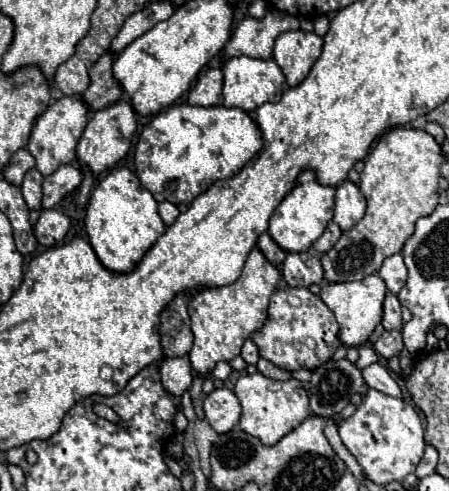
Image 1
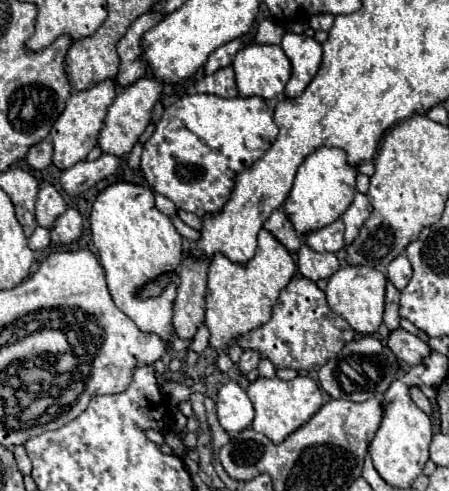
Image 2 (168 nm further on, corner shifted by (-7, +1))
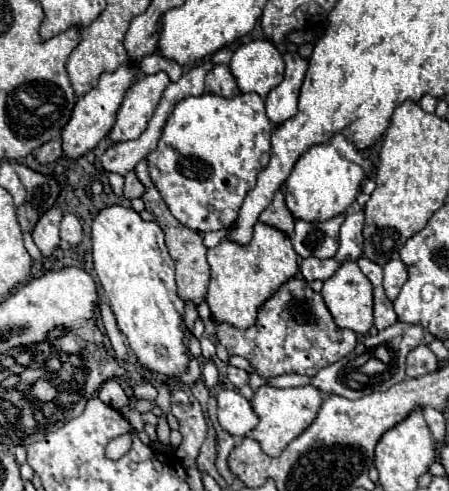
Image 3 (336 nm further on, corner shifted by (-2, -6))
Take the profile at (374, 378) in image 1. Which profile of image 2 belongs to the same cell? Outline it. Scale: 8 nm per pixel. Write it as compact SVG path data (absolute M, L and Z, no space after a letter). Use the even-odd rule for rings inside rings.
M412 389L410 391L410 395L412 395L412 401L426 413L426 415L432 415L432 405L430 405L430 401L428 401L428 397L420 391L420 389Z

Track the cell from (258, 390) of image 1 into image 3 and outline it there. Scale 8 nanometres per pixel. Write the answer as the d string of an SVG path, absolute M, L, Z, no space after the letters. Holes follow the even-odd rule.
M261 386L253 400L251 406L255 414L259 416L259 424L251 430L251 436L261 444L261 450L269 456L279 456L285 446L297 438L317 416L321 408L321 392L315 386L299 386L299 388L273 388L273 386Z

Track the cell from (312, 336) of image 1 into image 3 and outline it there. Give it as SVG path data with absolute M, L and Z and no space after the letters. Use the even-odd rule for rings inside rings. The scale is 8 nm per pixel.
M291 278L283 284L261 306L255 326L237 330L227 324L217 324L217 336L229 354L247 358L255 372L263 378L275 378L291 372L315 376L327 364L333 364L349 354L357 344L357 334L337 328L321 294L313 292L303 278Z

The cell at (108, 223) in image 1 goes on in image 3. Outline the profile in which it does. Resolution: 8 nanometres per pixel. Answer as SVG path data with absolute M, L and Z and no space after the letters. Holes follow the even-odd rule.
M113 204L93 218L91 242L95 274L139 364L165 376L183 374L189 362L183 346L185 302L177 296L175 262L167 252L161 226L145 222L133 208Z

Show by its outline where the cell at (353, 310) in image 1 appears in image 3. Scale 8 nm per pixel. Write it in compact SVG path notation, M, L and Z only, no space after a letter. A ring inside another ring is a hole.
M345 262L339 266L335 276L331 276L323 290L321 296L339 328L349 328L357 334L367 334L373 326L373 286L367 280L367 276L361 272L357 262Z

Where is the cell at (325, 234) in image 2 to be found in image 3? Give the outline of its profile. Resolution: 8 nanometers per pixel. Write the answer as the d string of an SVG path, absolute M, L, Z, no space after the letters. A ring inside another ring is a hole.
M335 216L327 222L295 222L295 232L291 236L293 248L301 258L333 258L339 246L339 228L345 216Z

